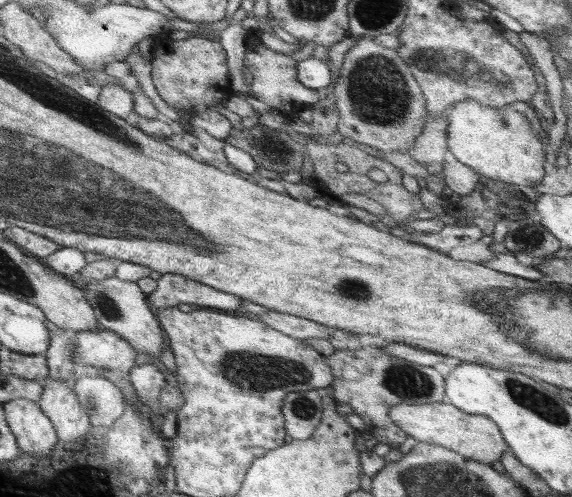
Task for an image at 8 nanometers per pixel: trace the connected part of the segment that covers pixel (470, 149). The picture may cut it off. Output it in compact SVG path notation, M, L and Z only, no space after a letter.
M474 100L462 101L450 107L447 120L448 150L460 163L464 163L480 176L484 175L508 184L520 184L528 187L539 184L548 173L544 145L532 133L532 127L524 113L518 112L512 104L507 104L504 107L490 107Z

